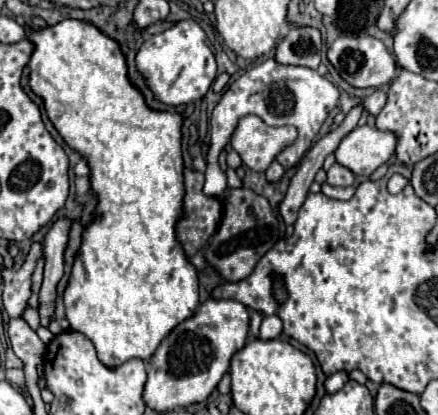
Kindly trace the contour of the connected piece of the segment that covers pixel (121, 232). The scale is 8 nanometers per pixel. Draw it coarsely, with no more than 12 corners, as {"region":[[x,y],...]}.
{"region":[[89,20],[29,86],[89,166],[65,316],[107,366],[199,306],[181,126]]}

